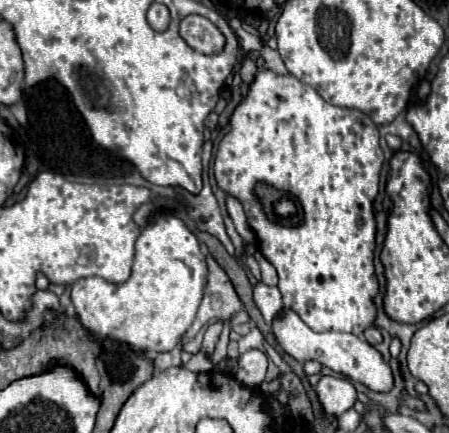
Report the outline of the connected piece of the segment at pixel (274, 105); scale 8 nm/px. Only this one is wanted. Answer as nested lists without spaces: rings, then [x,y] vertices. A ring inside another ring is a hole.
[[[261,71],[255,81],[251,83],[251,89],[247,93],[247,97],[235,107],[231,121],[229,121],[231,129],[229,133],[221,139],[219,147],[217,147],[217,155],[215,155],[215,179],[217,185],[223,193],[239,199],[239,203],[245,209],[247,221],[251,225],[251,229],[257,233],[257,241],[259,241],[259,249],[261,253],[275,265],[277,273],[279,273],[279,291],[283,295],[283,305],[297,311],[299,317],[313,329],[313,331],[343,331],[343,333],[353,333],[353,335],[361,335],[369,325],[373,325],[375,321],[375,305],[373,305],[373,297],[379,291],[377,279],[375,279],[375,267],[373,267],[373,251],[375,251],[375,217],[373,217],[373,201],[377,197],[379,191],[379,171],[383,167],[383,153],[379,149],[379,131],[375,127],[375,123],[361,111],[355,109],[343,109],[343,107],[335,107],[327,101],[323,101],[323,97],[309,85],[301,83],[297,77],[293,75],[275,75],[275,71]],[[257,183],[267,183],[279,191],[287,191],[287,195],[301,207],[301,219],[299,223],[291,225],[291,223],[279,223],[275,219],[267,219],[267,213],[263,211],[261,201],[257,201],[255,197],[255,185]]]

